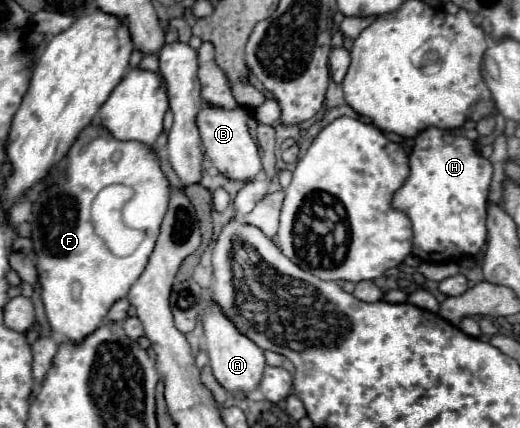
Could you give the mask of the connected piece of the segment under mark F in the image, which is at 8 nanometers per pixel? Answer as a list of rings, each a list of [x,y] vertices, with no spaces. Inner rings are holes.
[[[95,123],[79,133],[67,155],[49,171],[45,181],[49,187],[33,201],[31,221],[41,299],[51,329],[63,333],[69,341],[83,341],[87,333],[93,333],[105,321],[109,307],[117,299],[123,299],[143,273],[169,207],[171,185],[161,171],[161,159],[153,147],[139,141],[119,141],[103,125]],[[115,151],[121,151],[117,163],[113,163]],[[111,183],[123,183],[135,189],[135,197],[123,209],[123,221],[131,227],[145,229],[143,243],[127,257],[113,255],[91,225],[91,203]]]

